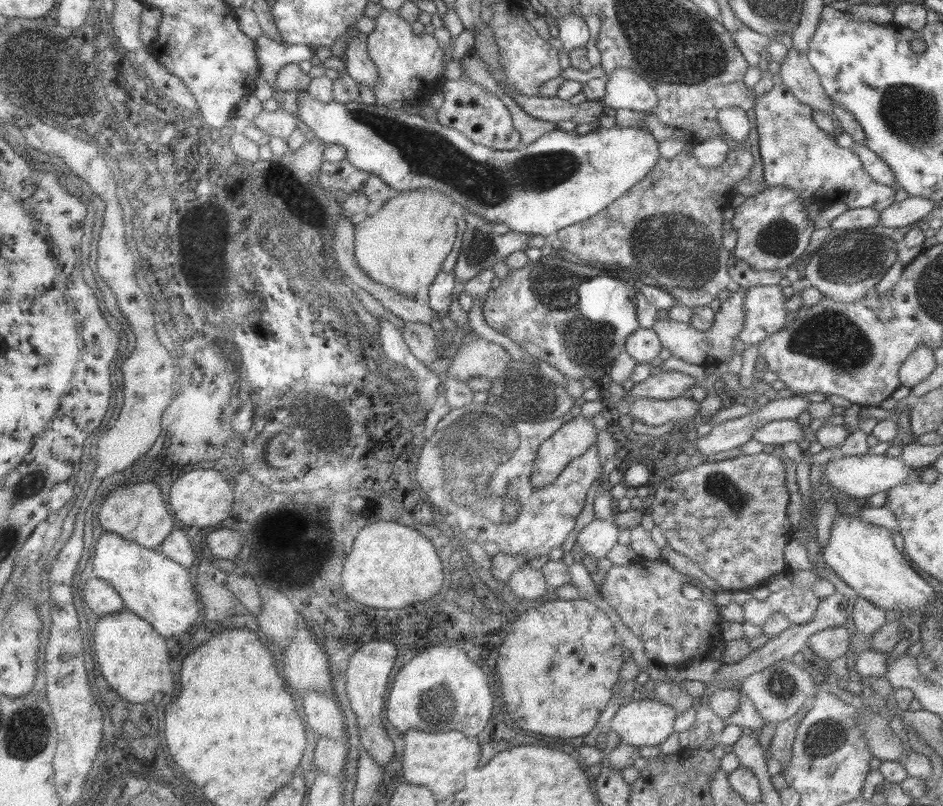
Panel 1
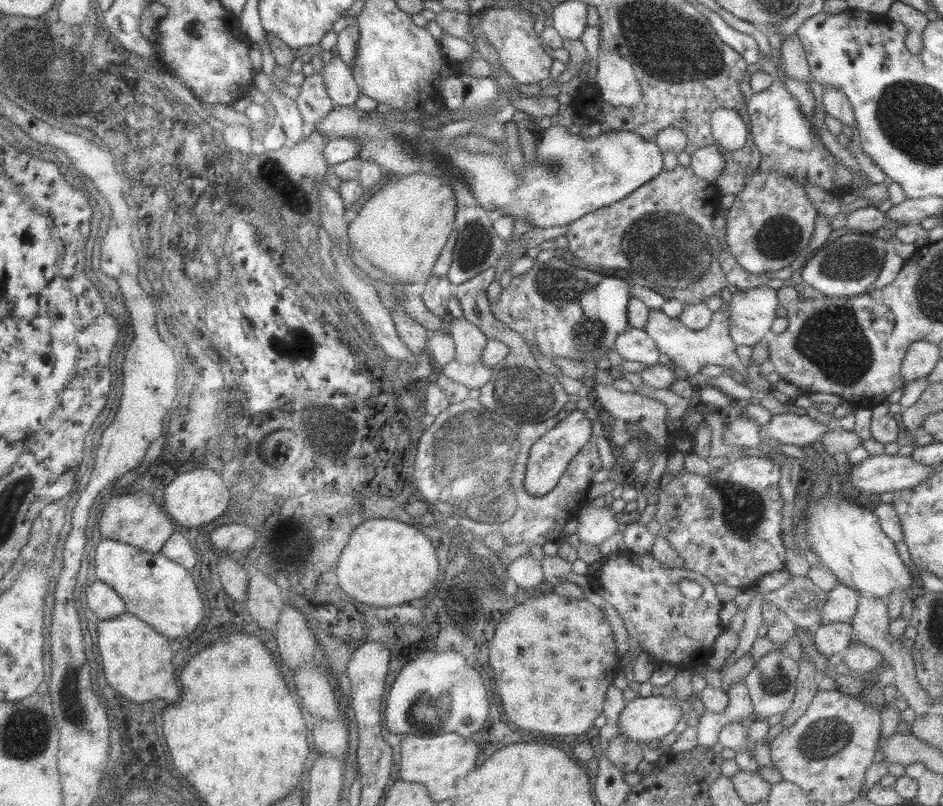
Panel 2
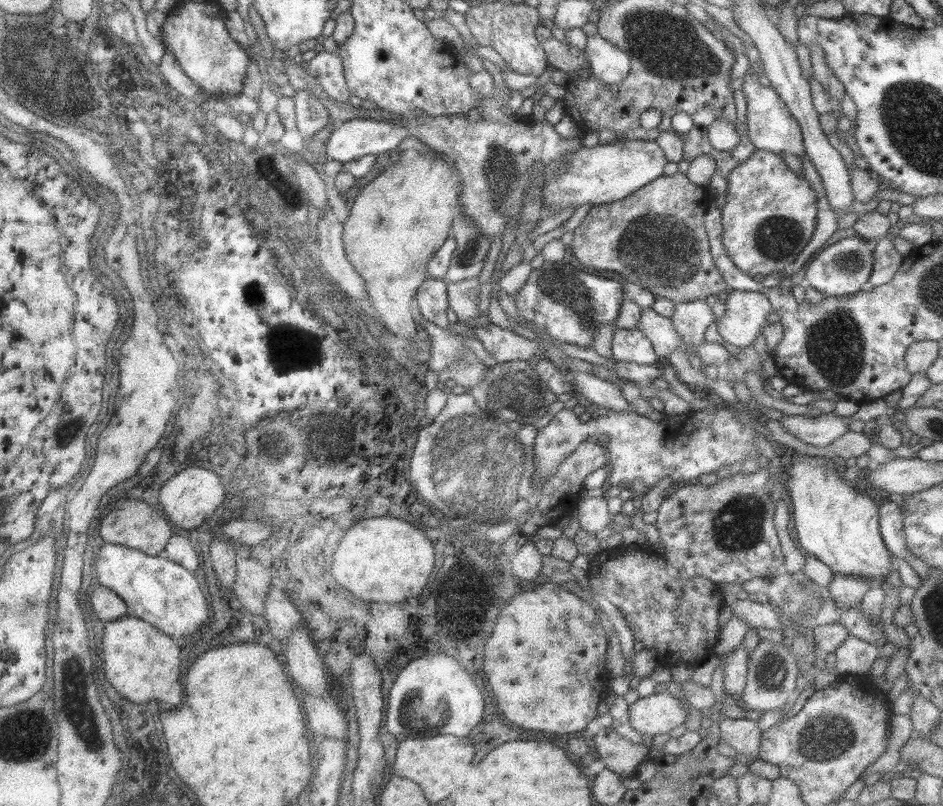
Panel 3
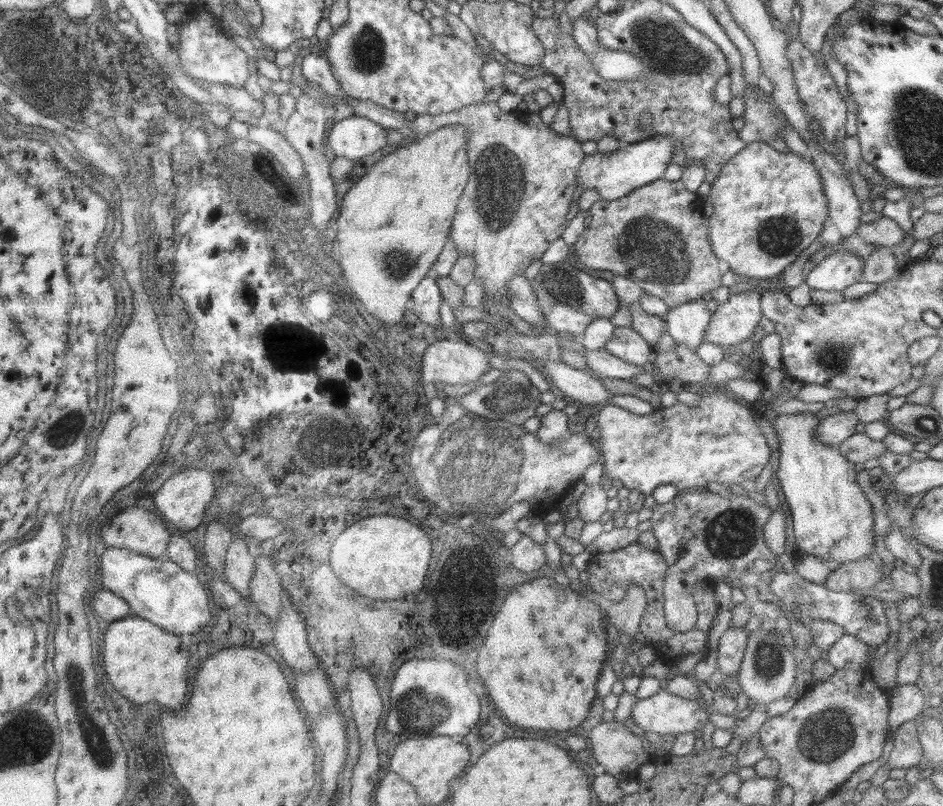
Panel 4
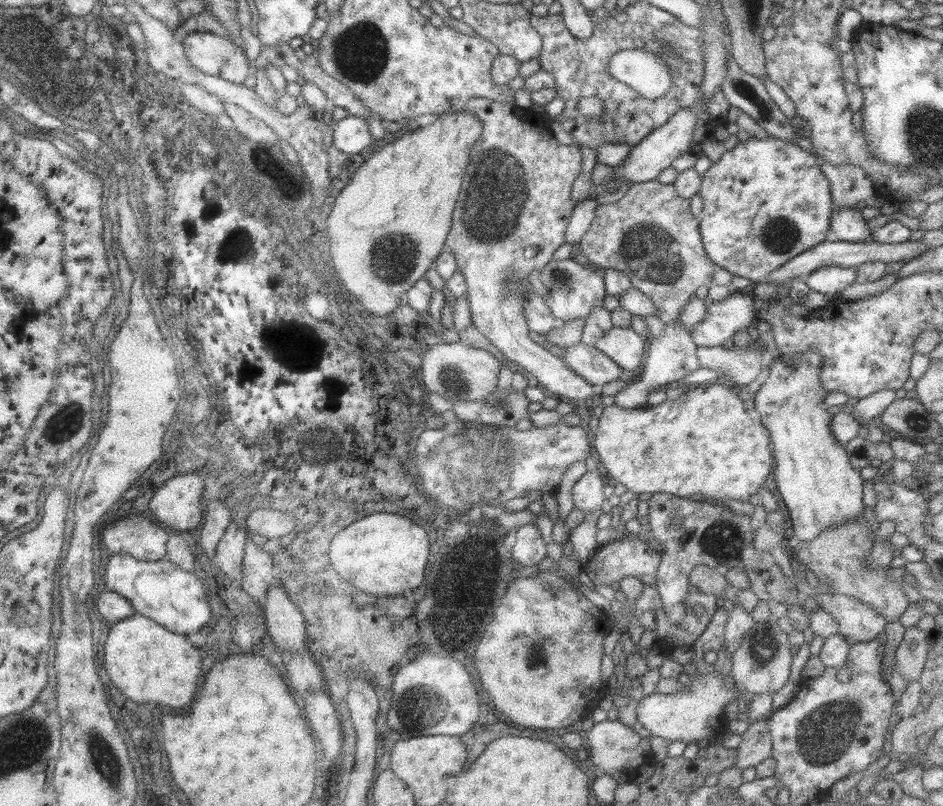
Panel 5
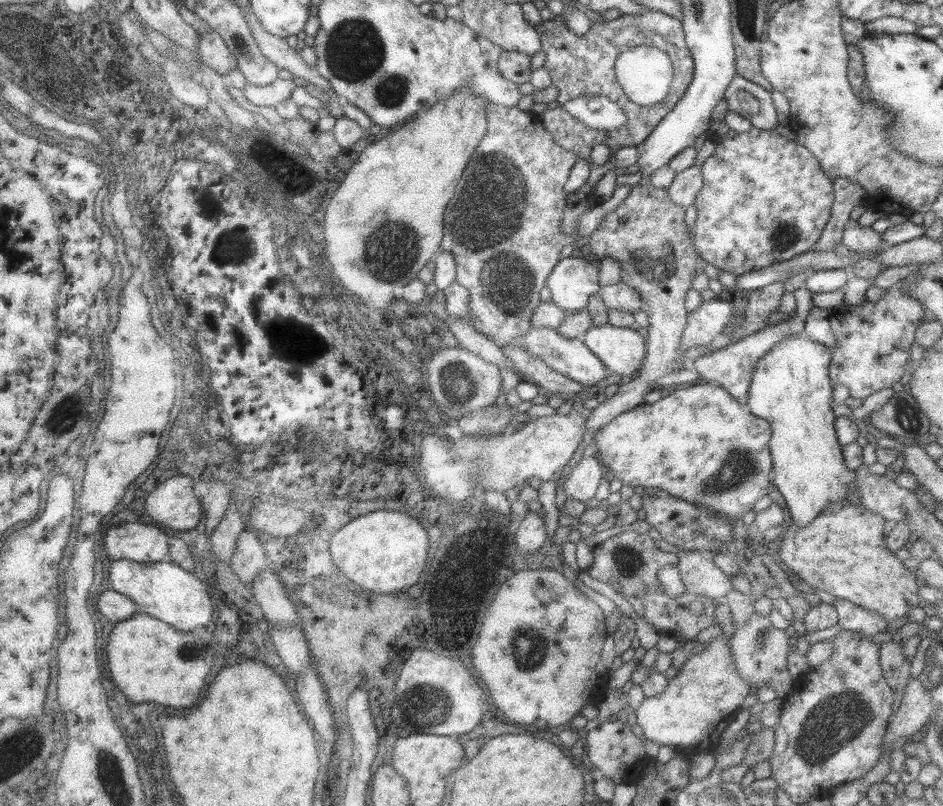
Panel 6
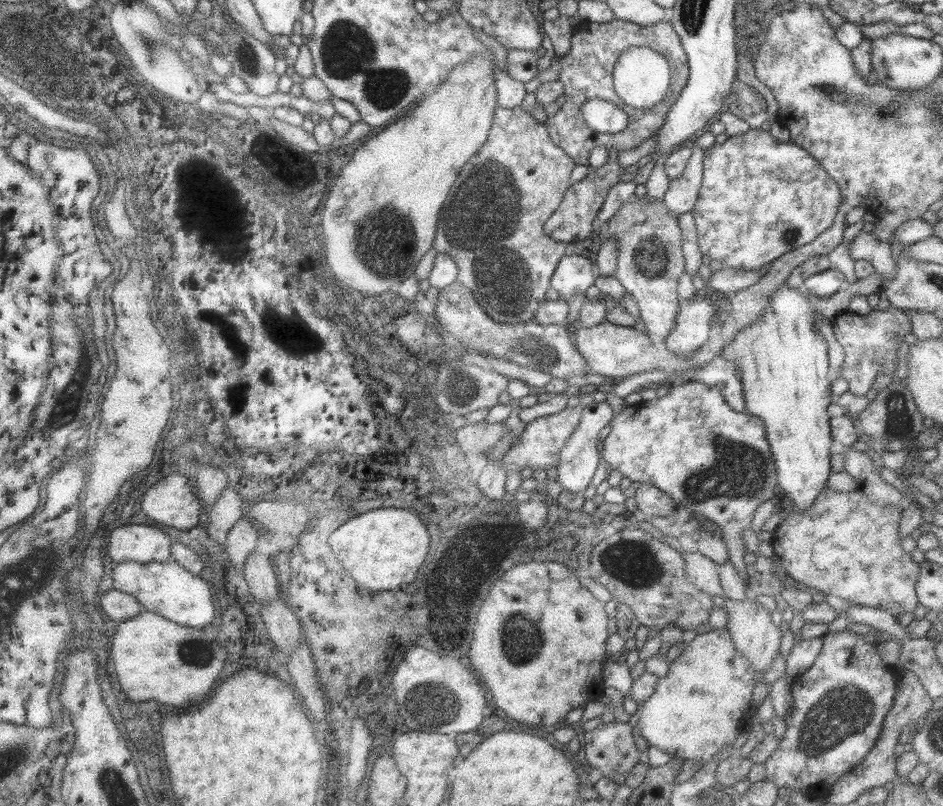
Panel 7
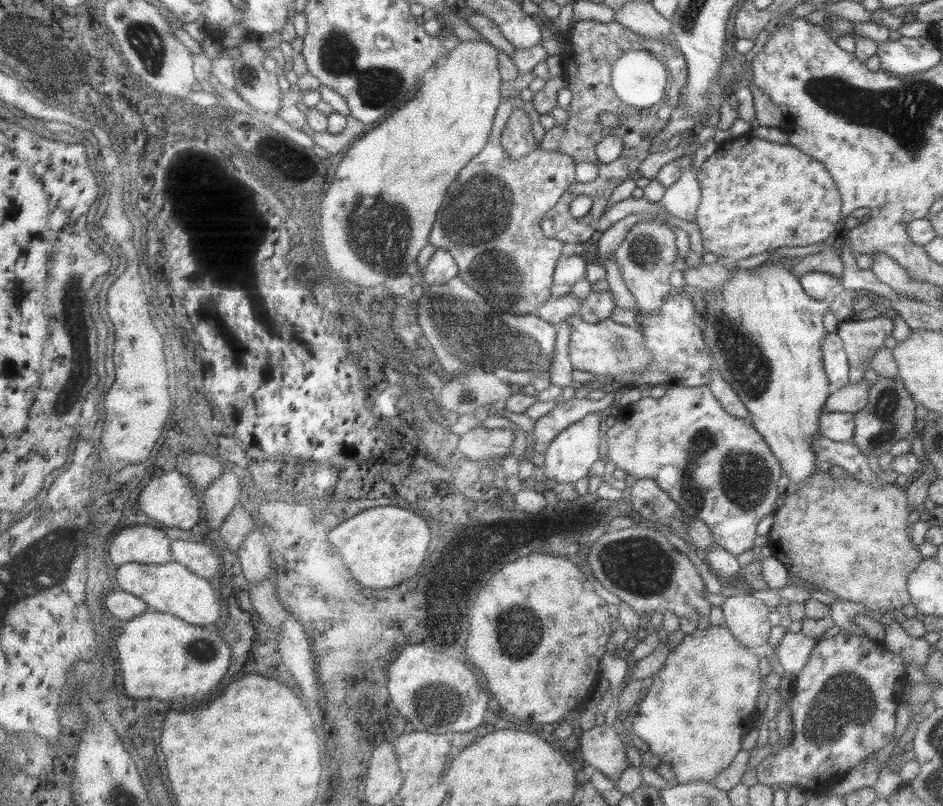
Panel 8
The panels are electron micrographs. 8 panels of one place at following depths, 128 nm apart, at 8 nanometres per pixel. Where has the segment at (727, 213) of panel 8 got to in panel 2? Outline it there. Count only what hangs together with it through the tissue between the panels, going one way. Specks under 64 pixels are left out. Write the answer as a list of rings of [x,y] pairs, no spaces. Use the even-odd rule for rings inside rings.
[[[759,169],[748,177],[745,188],[736,194],[729,210],[724,246],[744,270],[757,275],[790,267],[809,245],[818,214],[804,188],[781,172],[761,172]]]

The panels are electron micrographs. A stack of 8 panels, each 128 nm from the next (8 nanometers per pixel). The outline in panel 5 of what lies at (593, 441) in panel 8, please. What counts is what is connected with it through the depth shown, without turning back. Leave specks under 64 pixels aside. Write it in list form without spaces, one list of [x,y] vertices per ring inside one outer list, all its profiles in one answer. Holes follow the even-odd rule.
[[[656,179],[634,184],[614,198],[598,204],[590,229],[579,242],[579,249],[595,269],[602,271],[611,268],[623,272],[634,288],[651,298],[657,308],[657,317],[660,317],[665,324],[665,330],[658,338],[648,340],[642,365],[634,375],[634,381],[614,396],[614,406],[625,409],[640,408],[640,405],[647,404],[647,398],[652,393],[652,389],[665,389],[673,381],[682,381],[700,369],[699,360],[696,357],[697,344],[692,340],[690,332],[681,328],[677,320],[682,307],[695,296],[698,288],[710,287],[713,284],[712,276],[718,266],[706,254],[701,241],[699,219],[691,213],[689,199],[678,196],[673,184],[662,184]],[[602,470],[588,471],[579,479],[572,489],[574,506],[584,513],[601,510],[604,504],[604,480]]]

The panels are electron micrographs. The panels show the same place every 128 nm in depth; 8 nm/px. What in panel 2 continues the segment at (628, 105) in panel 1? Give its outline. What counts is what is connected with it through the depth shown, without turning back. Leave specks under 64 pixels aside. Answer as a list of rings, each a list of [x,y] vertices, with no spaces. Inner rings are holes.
[[[599,47],[595,83],[609,103],[614,105],[636,105],[643,96],[641,84],[635,77],[633,64],[615,52]]]

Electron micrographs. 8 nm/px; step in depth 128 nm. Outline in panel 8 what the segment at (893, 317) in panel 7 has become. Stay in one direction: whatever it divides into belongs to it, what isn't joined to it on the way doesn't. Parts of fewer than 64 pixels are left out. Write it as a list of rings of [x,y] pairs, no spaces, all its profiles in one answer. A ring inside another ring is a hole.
[[[882,316],[868,320],[847,319],[839,323],[836,334],[841,338],[849,362],[850,384],[860,383],[871,360],[884,340],[892,336],[894,319]]]

